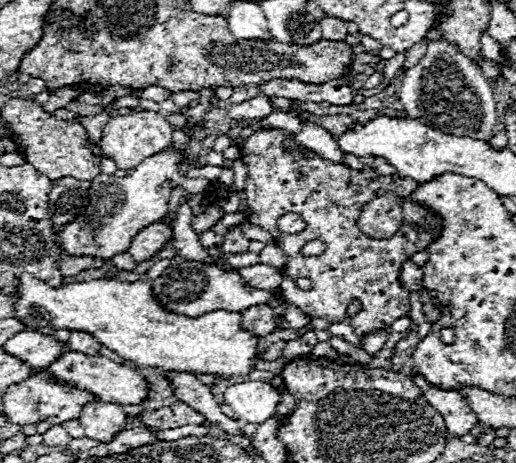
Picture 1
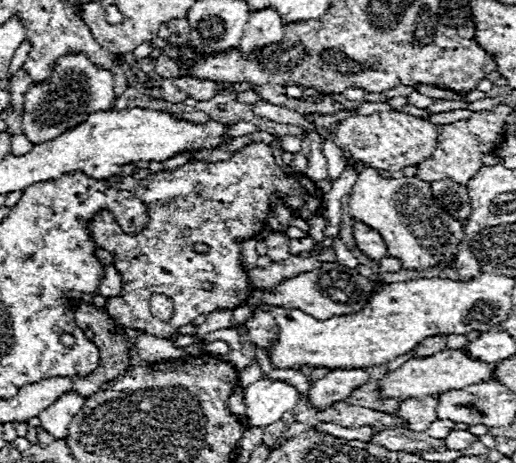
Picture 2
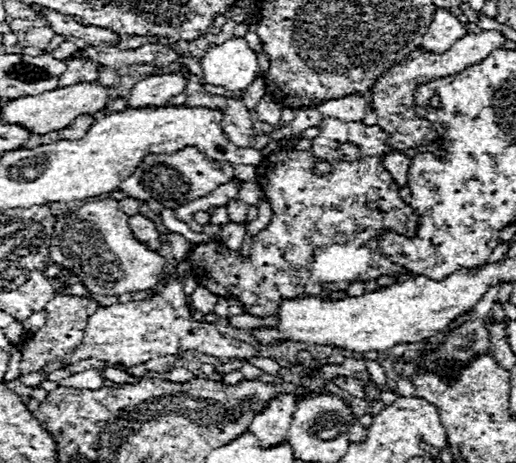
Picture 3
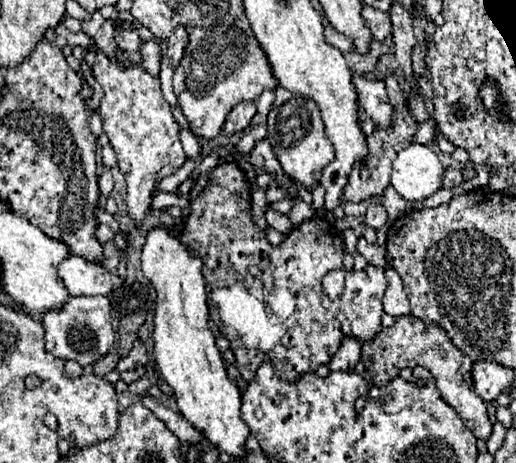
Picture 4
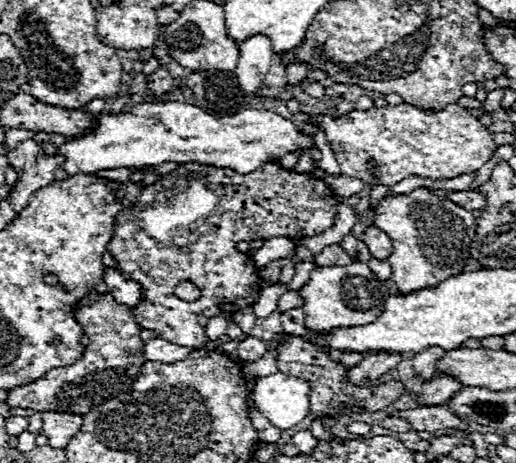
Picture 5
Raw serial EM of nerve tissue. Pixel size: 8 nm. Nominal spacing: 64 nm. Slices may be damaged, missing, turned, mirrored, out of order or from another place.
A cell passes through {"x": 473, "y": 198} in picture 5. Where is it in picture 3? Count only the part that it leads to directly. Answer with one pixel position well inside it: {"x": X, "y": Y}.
{"x": 65, "y": 283}

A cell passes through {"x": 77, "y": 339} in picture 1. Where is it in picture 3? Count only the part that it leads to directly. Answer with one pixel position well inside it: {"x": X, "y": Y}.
{"x": 78, "y": 127}

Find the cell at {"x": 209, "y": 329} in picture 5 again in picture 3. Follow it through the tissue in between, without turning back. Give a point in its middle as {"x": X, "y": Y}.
{"x": 304, "y": 117}

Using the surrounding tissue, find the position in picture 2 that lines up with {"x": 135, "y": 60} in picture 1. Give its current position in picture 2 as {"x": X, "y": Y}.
{"x": 380, "y": 60}

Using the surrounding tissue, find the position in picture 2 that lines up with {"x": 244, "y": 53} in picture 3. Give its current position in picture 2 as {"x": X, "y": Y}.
{"x": 258, "y": 411}

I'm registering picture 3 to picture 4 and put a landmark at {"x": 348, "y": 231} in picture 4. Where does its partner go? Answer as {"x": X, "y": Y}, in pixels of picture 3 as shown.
{"x": 272, "y": 143}

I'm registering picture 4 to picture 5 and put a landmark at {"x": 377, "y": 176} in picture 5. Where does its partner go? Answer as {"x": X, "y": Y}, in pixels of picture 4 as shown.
{"x": 176, "y": 129}

